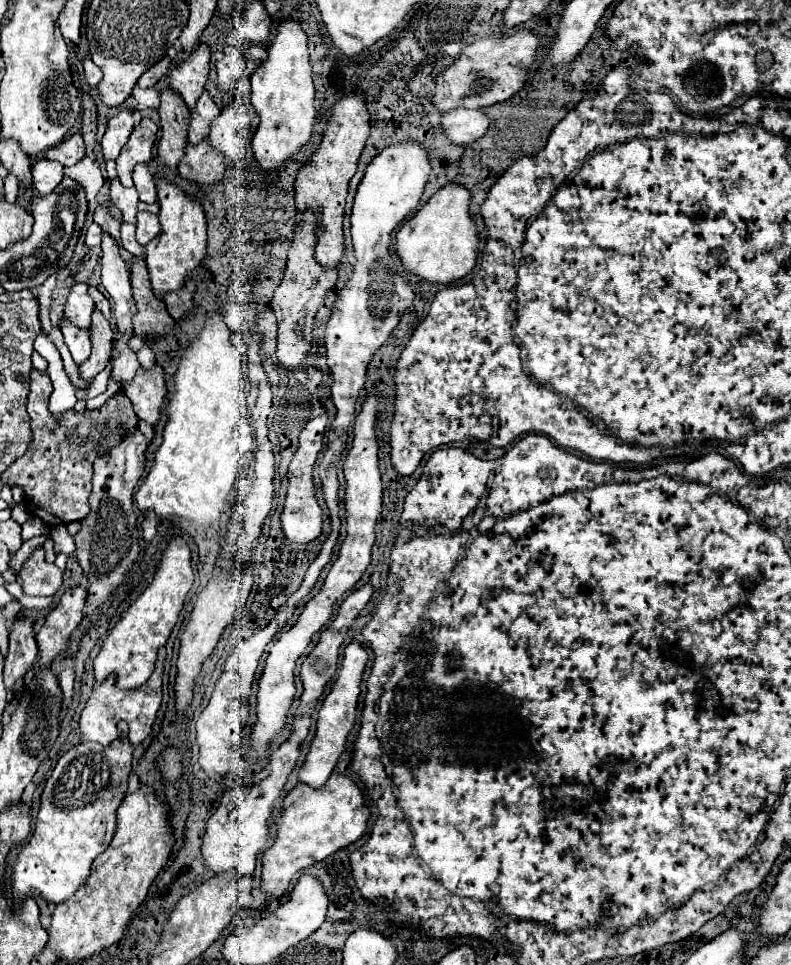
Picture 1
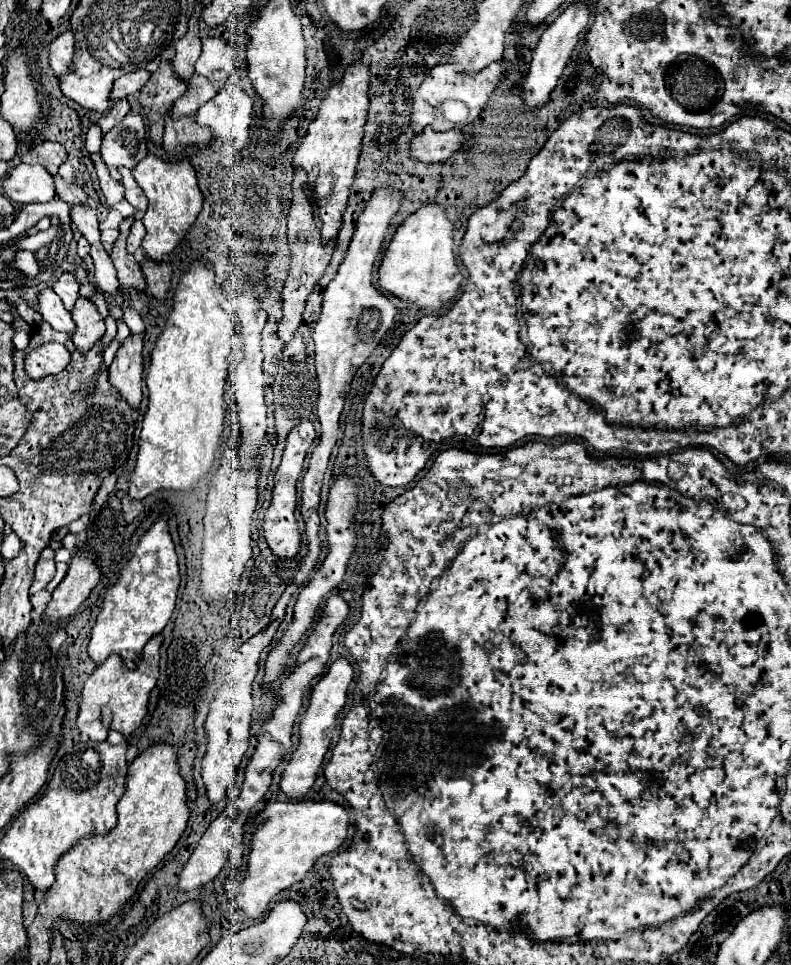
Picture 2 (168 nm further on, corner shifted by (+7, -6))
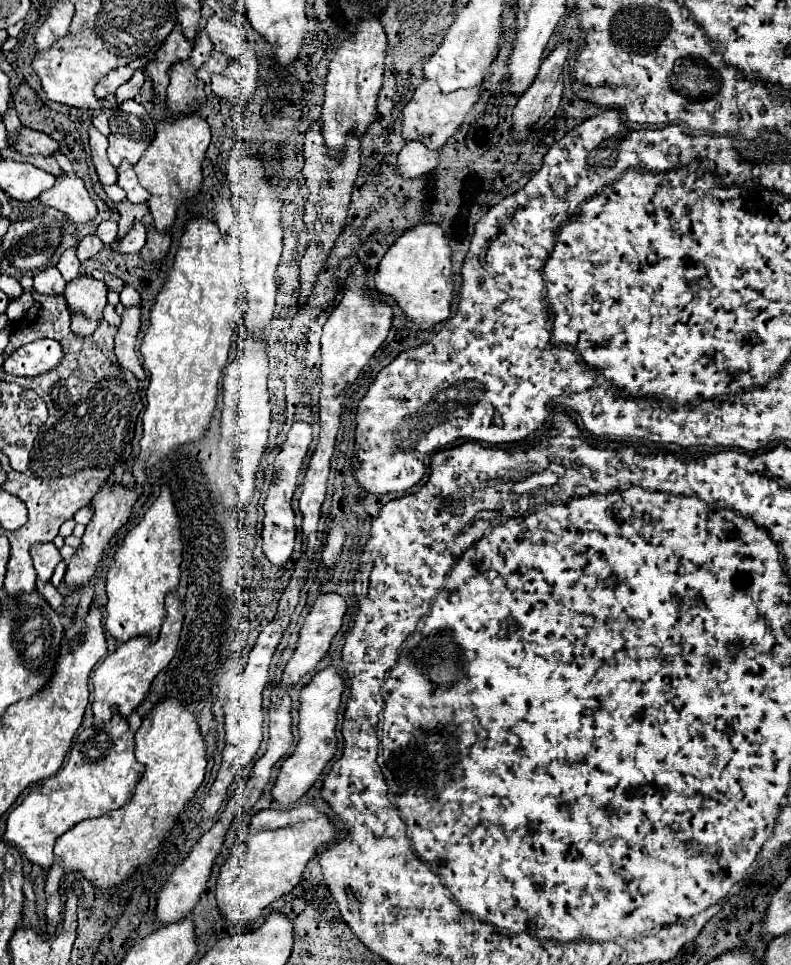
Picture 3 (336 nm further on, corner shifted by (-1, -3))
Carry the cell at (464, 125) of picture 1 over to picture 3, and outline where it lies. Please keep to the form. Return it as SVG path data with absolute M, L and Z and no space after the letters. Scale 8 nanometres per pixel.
M410 140L398 154L398 170L404 178L430 174L440 162L440 150L430 150L420 140Z

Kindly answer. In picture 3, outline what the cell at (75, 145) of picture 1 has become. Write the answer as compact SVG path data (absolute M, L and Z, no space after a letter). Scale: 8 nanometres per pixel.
M30 128L20 130L20 138L18 138L16 148L22 154L42 154L42 156L54 156L60 150L60 146L54 138L50 138L48 134L30 130Z

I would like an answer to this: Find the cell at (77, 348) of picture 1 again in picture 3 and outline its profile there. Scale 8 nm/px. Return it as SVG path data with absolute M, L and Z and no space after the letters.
M48 266L46 270L34 272L34 290L38 294L44 294L44 296L62 296L64 288L66 288L66 282L60 276L58 268Z

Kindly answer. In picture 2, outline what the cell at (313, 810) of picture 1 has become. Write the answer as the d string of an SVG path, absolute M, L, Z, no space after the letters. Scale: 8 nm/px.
M330 801L268 803L250 822L256 831L250 837L248 873L238 885L238 895L230 895L230 901L252 919L268 911L268 903L274 895L302 881L320 855L334 853L348 833L346 811Z

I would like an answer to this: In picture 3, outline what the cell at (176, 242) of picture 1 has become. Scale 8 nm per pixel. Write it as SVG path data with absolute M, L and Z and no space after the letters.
M198 114L182 116L182 118L166 118L158 122L152 144L148 146L140 162L134 166L140 184L152 194L148 206L154 218L154 228L158 232L166 232L168 228L172 228L178 210L198 196L204 180L202 162L208 142L210 142L210 128L204 122L204 118L200 118Z

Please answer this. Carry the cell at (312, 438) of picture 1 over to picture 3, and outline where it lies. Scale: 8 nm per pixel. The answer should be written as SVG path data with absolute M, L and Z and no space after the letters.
M296 422L290 428L288 438L282 444L282 450L276 456L276 462L274 462L274 480L272 480L274 486L270 486L268 498L264 502L266 516L264 516L264 528L262 528L262 548L264 548L266 558L272 564L278 564L278 566L290 560L294 544L296 544L296 526L294 526L296 516L294 516L294 510L292 510L292 496L296 492L298 474L300 474L304 456L308 454L308 448L312 444L312 438L314 438L312 436L312 424L308 424L308 422Z

